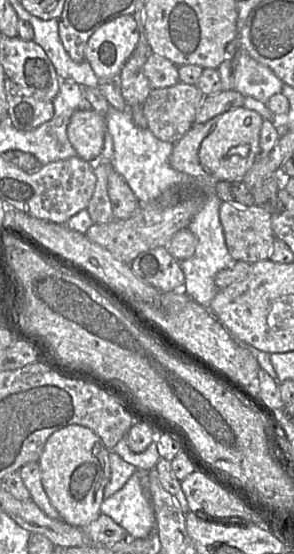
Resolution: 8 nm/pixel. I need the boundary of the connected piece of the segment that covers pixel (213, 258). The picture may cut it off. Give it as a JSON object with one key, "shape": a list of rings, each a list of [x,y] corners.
{"shape":[[[212,194],[193,217],[188,225],[188,229],[198,238],[196,250],[190,258],[179,261],[185,276],[185,283],[181,290],[195,302],[208,309],[210,309],[211,301],[218,292],[218,288],[214,282],[216,274],[220,270],[233,267],[237,262],[232,258],[227,249],[224,230],[219,216],[221,203],[222,200],[217,194]]]}

